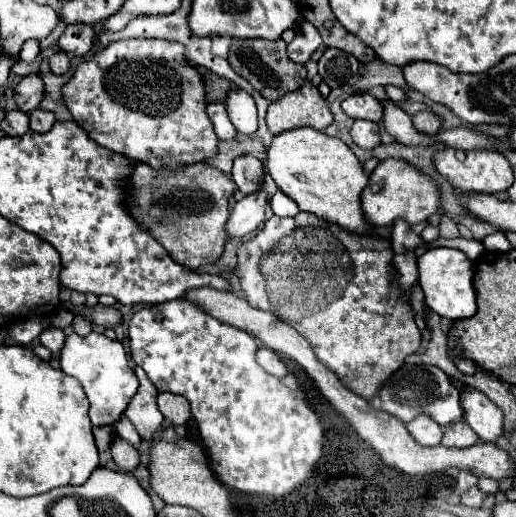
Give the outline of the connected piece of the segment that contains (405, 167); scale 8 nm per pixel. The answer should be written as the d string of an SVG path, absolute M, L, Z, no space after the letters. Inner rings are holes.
M384 159L370 175L370 181L362 193L362 209L366 219L376 227L392 227L394 219L402 217L410 225L426 221L436 213L440 205L440 189L434 179L422 173L418 167L404 159Z

